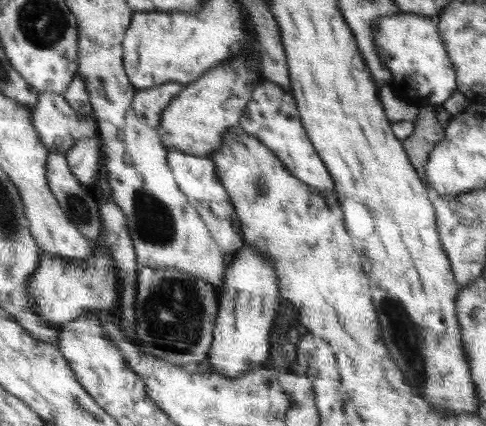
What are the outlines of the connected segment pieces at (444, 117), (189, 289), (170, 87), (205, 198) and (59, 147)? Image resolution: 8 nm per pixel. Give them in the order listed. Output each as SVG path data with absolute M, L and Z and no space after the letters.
M423 103L418 108L418 116L413 121L412 134L401 141L410 162L415 166L416 172L428 191L431 188L430 183L426 180L424 163L428 160L434 147L444 138L444 129L453 116L442 105Z
M139 267L136 288L138 346L166 363L191 367L208 357L214 340L219 291L208 281L174 268Z
M170 82L151 89L139 89L136 92L135 102L133 102L137 118L142 119L148 126L158 125L162 111L183 90L184 86L180 82Z
M170 150L167 152L167 164L172 169L175 181L179 189L184 193L188 203L198 212L200 218L208 226L212 240L220 246L224 253L236 253L244 245L242 229L236 216L236 209L230 201L230 195L220 183L216 165L209 157L202 157L194 154L184 154L180 150Z
M63 93L41 94L34 110L34 127L51 153L65 153L78 139L97 136L97 120L74 110Z

